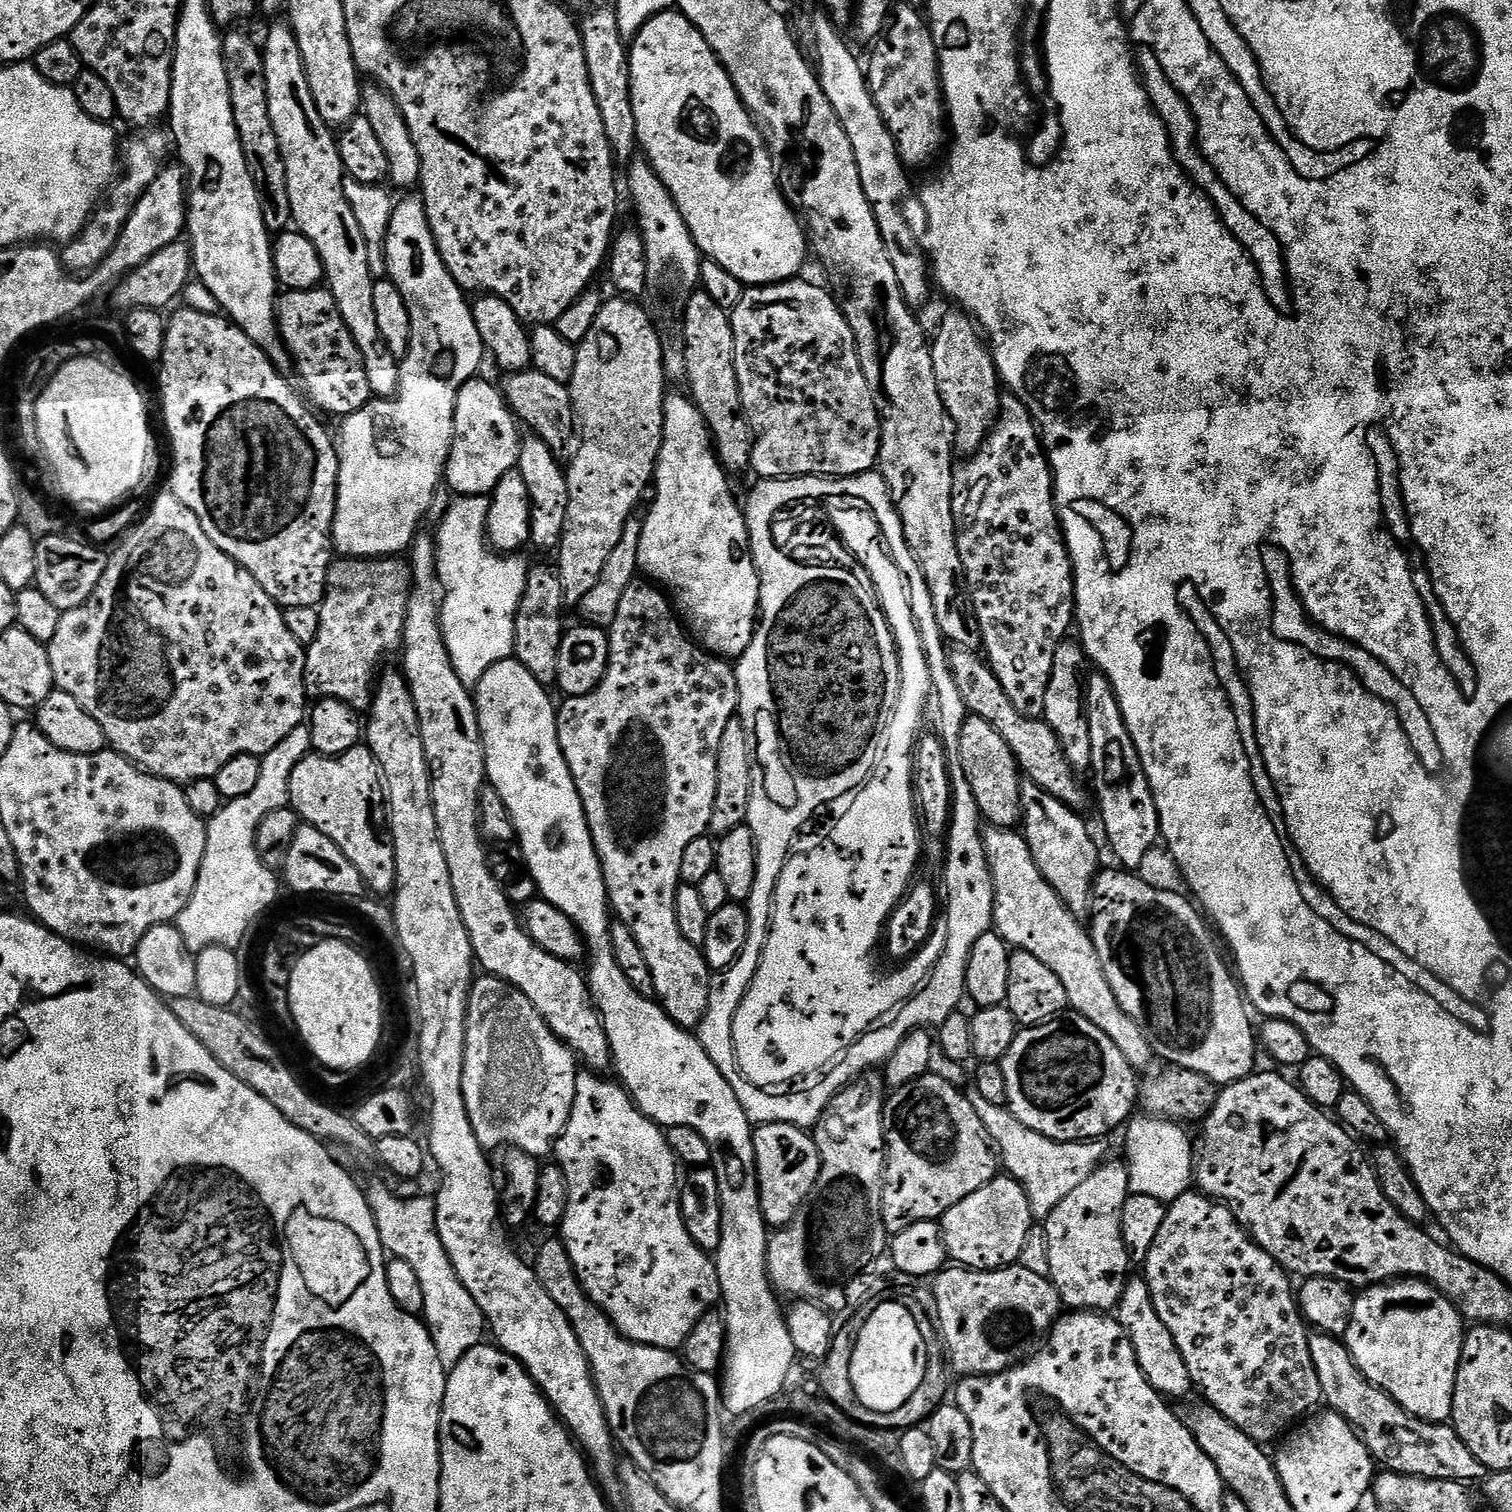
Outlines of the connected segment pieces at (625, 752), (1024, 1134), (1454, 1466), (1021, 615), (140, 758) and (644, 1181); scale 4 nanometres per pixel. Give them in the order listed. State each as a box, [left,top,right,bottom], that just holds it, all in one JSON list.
[[556,578,740,1029],[964,1084,1105,1219],[1308,1332,1485,1482],[952,394,1076,717],[46,494,305,786],[554,1070,721,1350]]

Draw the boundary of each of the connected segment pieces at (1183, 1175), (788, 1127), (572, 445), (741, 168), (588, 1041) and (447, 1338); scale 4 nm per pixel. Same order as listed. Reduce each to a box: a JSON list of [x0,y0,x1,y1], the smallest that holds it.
[[1124,1114,1194,1202],[752,1124,820,1230],[498,370,578,461],[628,10,810,286],[402,535,612,1070],[366,1184,486,1370]]

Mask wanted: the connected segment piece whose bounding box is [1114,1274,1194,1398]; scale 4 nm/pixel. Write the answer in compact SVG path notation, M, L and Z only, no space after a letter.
M1143 1275L1134 1276L1125 1279L1122 1298L1114 1309L1114 1315L1126 1330L1134 1346L1138 1366L1142 1374L1146 1374L1153 1390L1165 1398L1187 1397L1184 1395L1190 1390L1193 1391L1194 1385L1192 1379L1188 1377L1186 1358L1182 1358L1182 1350L1178 1350L1178 1342L1174 1342L1174 1334L1166 1330L1166 1322L1158 1318L1158 1310L1154 1310L1154 1298L1150 1298L1150 1286L1144 1281Z

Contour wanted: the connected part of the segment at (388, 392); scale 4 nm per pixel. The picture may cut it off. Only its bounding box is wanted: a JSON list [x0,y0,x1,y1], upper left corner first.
[262,22,400,398]

